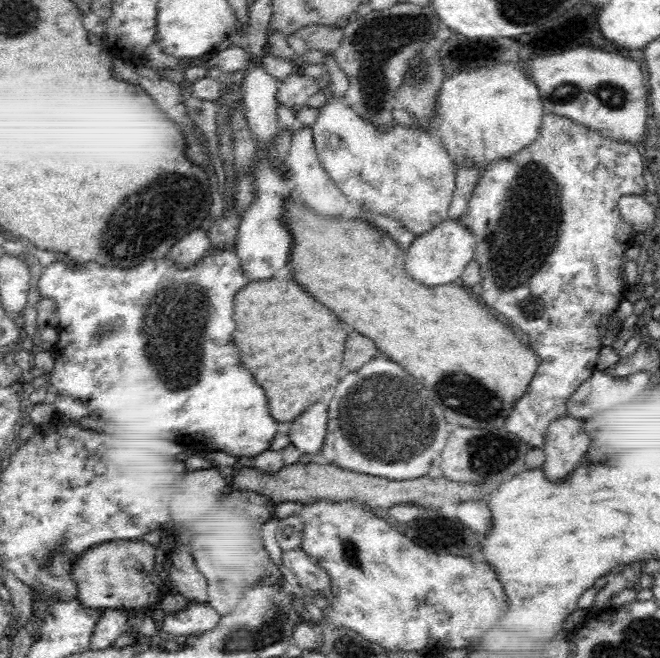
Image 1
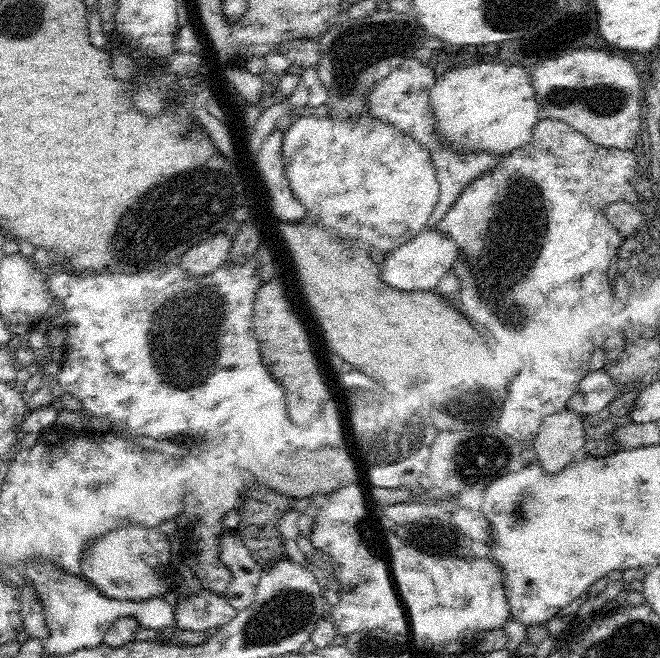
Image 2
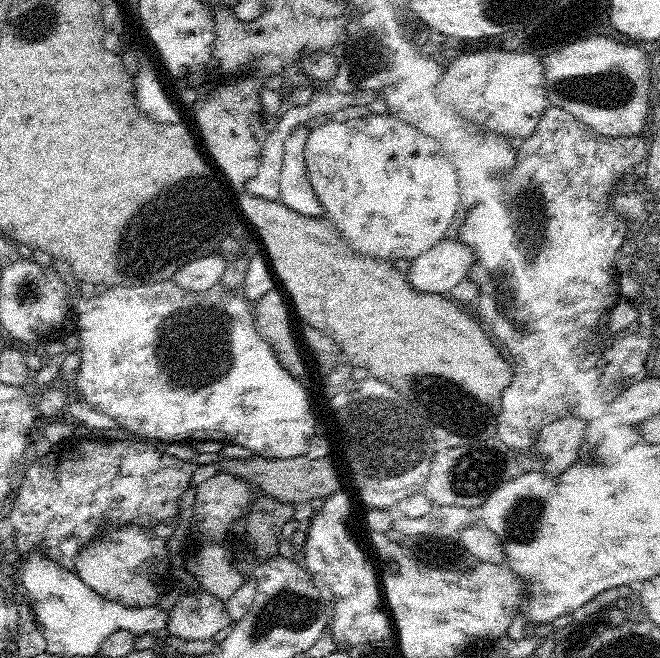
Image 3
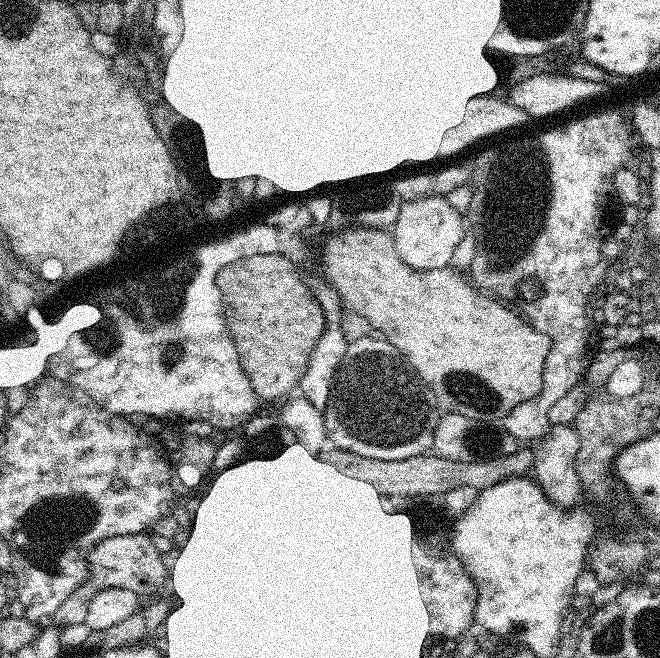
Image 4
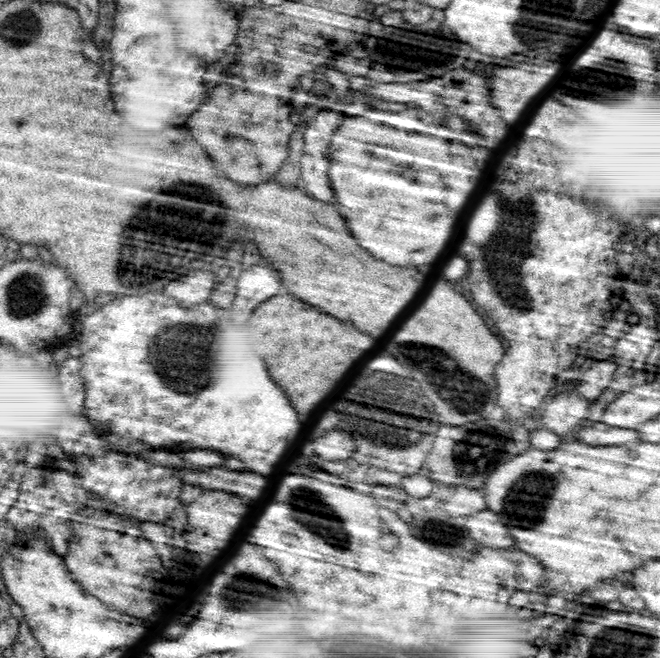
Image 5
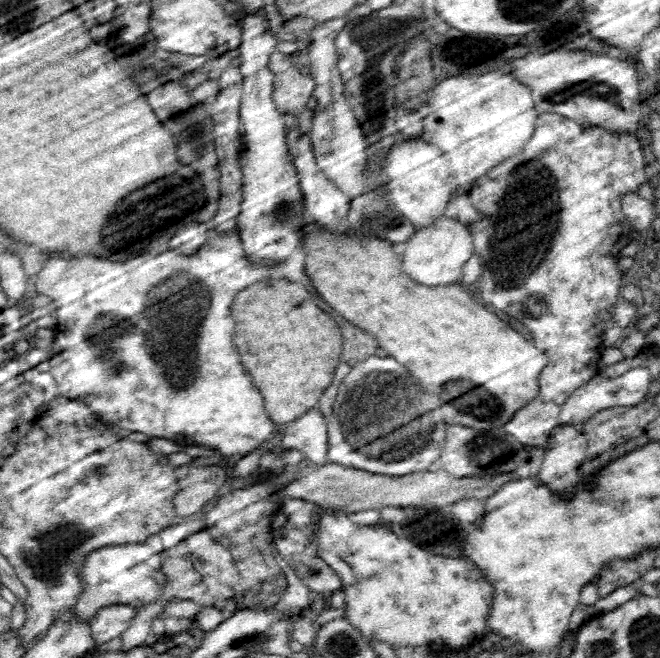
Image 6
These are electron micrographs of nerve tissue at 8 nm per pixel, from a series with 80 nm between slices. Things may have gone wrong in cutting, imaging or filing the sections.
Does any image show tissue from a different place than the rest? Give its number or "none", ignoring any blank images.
none

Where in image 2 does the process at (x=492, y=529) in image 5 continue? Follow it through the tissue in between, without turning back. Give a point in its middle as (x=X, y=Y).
(x=473, y=523)

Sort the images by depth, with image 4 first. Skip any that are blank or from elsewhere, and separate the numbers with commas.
4, 6, 1, 2, 3, 5

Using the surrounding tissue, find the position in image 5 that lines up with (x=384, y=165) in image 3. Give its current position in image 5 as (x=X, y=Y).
(x=411, y=165)

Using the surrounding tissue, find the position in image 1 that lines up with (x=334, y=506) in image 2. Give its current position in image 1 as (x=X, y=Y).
(x=310, y=514)

